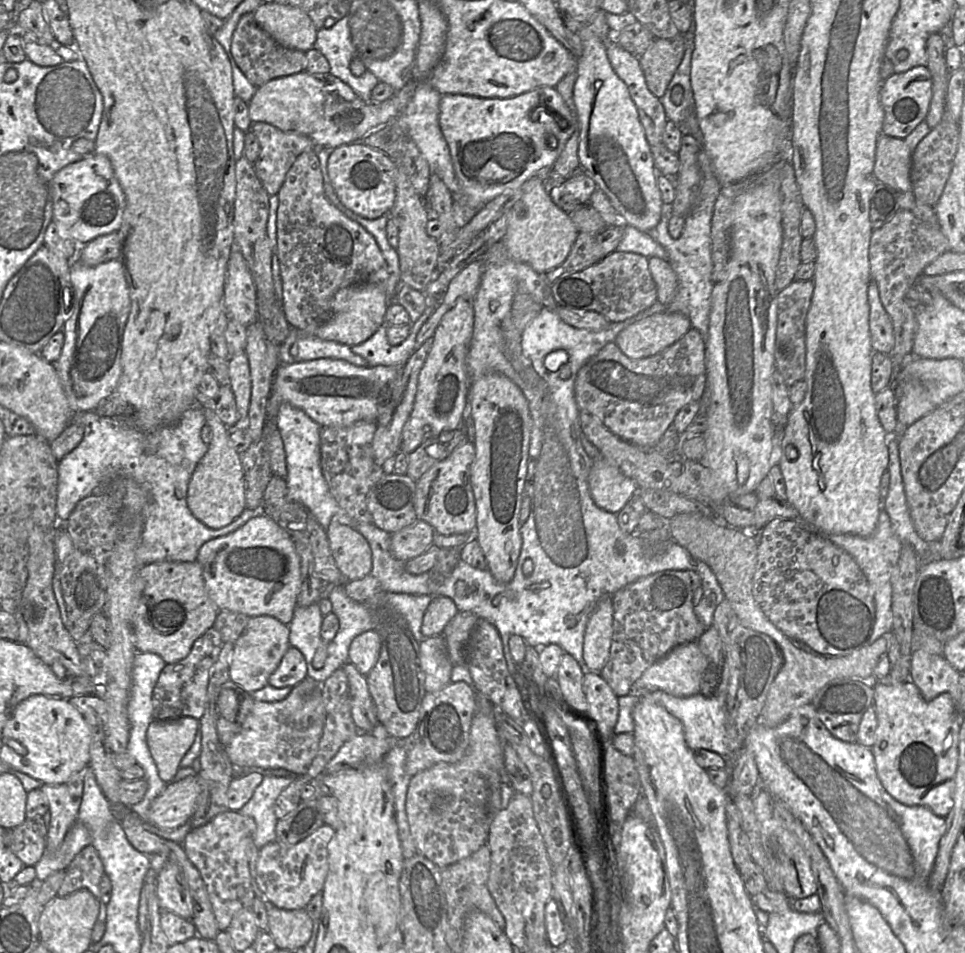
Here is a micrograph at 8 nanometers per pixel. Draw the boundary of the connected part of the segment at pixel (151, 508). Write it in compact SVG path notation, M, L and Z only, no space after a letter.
M194 407L185 411L175 425L164 426L151 433L145 433L127 425L126 419L101 416L95 411L75 412L69 423L81 424L84 427L84 434L80 443L58 464L58 520L67 522L76 505L103 488L105 483L121 479L134 479L136 482L143 483L150 492L150 498L144 509L141 543L136 550L136 558L141 566L162 561L195 561L199 549L205 542L232 533L250 519L263 514L263 506L255 509L246 507L239 517L227 526L212 529L197 519L189 509L187 503L189 483L198 463L208 450L208 445L201 439L201 429L206 424L202 407Z

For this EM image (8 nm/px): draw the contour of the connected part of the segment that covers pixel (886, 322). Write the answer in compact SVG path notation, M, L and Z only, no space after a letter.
M872 279L868 285L868 303L869 331L873 351L890 354L895 344L894 328L880 300L878 286Z

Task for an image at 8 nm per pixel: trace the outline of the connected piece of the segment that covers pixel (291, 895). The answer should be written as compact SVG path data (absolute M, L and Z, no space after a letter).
M323 824L294 845L283 845L275 840L259 850L256 882L274 906L285 910L305 909L313 896L322 892L329 868L328 844L334 833L334 828Z

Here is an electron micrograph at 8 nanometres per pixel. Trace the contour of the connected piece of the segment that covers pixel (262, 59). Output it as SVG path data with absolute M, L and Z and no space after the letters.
M254 12L240 18L232 36L231 51L239 69L256 87L275 78L305 71L307 66L306 52L277 43L258 25Z

